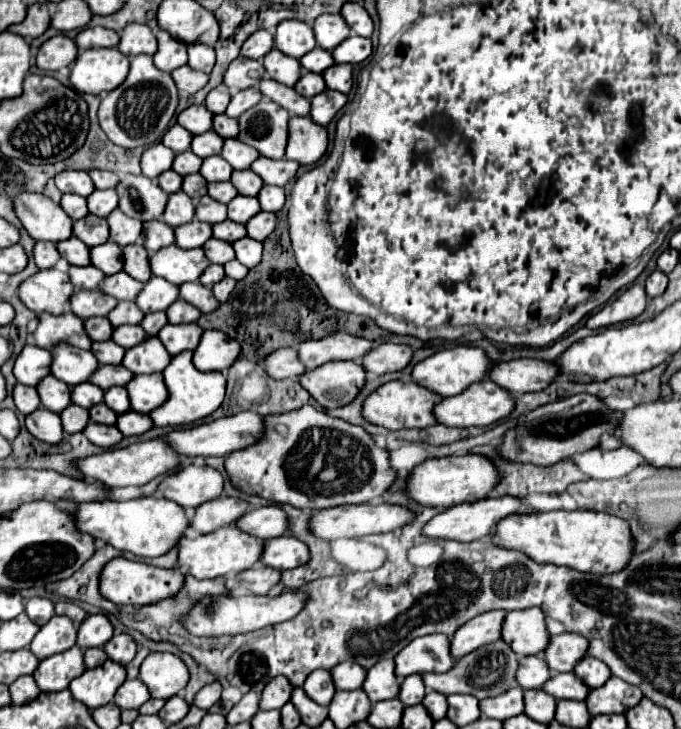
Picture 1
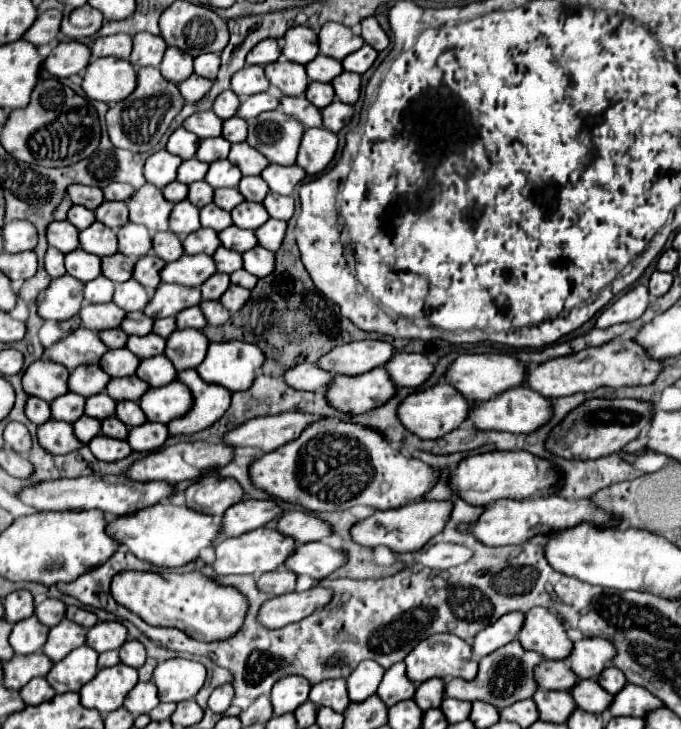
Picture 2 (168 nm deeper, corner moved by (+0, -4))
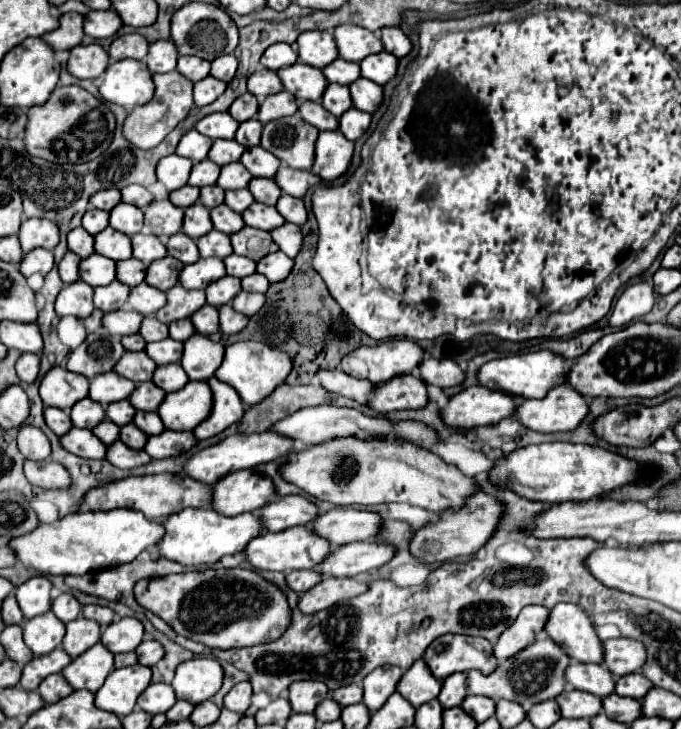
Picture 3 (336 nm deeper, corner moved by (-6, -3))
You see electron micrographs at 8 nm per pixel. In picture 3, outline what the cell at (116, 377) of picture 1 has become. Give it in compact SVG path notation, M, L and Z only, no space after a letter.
M152 381L140 383L136 387L136 391L130 395L130 403L138 409L138 411L158 411L160 403L164 401L164 391L160 391L160 387L156 387Z

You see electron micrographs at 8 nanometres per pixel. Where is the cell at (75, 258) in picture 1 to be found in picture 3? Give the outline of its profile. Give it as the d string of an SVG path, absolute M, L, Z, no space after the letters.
M94 253L86 259L82 259L80 275L82 275L82 281L86 281L92 287L112 283L116 279L116 261Z

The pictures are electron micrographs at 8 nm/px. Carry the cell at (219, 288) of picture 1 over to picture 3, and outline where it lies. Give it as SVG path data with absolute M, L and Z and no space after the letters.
M240 291L234 301L232 301L232 307L246 315L246 317L252 317L256 315L256 311L260 311L260 307L264 307L264 295L262 293L246 293L246 291Z

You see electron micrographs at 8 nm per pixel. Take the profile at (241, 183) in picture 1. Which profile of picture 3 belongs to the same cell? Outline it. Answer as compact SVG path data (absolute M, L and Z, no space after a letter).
M252 179L248 189L254 195L254 199L264 203L264 205L276 205L276 201L282 193L274 179Z

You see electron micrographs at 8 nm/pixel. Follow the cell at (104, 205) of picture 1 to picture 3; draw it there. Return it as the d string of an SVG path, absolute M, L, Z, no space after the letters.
M120 203L110 211L110 227L126 235L136 235L144 227L144 213L130 203Z

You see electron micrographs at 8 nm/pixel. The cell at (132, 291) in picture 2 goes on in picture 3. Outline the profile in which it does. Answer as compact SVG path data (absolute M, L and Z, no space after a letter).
M140 283L132 287L128 297L128 307L142 315L156 313L160 307L164 307L164 303L166 303L166 293L156 287L150 287L148 283Z

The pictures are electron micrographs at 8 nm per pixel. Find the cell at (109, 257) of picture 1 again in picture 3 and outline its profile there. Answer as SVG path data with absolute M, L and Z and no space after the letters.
M134 257L124 259L116 263L116 275L118 275L118 281L126 283L128 287L134 287L146 279L146 265Z

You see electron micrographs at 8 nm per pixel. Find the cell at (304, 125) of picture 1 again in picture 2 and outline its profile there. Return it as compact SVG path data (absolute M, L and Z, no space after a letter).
M306 128L296 164L302 166L310 176L320 174L338 150L338 138L326 128Z

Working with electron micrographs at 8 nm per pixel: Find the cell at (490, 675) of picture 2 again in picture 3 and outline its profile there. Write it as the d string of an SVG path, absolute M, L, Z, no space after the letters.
M538 639L524 651L520 651L516 657L504 661L498 665L498 669L490 675L482 675L480 671L468 671L468 691L472 695L484 695L494 701L508 699L520 703L524 709L530 709L542 701L556 699L566 687L564 671L568 667L568 655L566 651L558 645L552 643L552 639Z

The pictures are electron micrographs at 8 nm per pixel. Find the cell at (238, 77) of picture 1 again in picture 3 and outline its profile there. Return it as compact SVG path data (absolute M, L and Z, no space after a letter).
M260 67L256 73L252 73L248 77L248 91L252 95L256 95L256 99L278 93L282 89L284 89L284 85L280 83L280 77L276 75L276 71L270 71L266 67Z

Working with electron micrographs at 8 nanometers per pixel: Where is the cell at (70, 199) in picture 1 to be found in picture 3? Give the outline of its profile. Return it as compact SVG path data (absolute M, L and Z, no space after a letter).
M88 209L84 219L82 219L82 227L90 233L90 235L98 235L98 231L104 231L108 227L108 211L102 209Z

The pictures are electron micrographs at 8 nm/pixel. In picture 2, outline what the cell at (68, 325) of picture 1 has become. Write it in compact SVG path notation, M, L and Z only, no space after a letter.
M80 326L62 340L58 340L56 344L48 346L44 350L44 358L72 370L80 364L98 364L98 360L106 350L108 348L102 344L96 332Z

